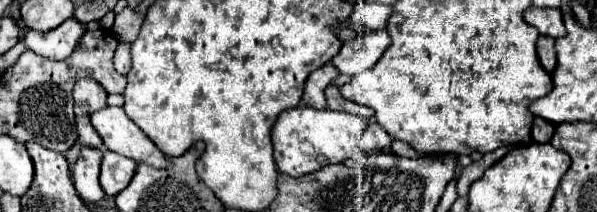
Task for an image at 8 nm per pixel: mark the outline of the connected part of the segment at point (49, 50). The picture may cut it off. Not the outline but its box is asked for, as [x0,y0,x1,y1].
[23,19,85,61]

